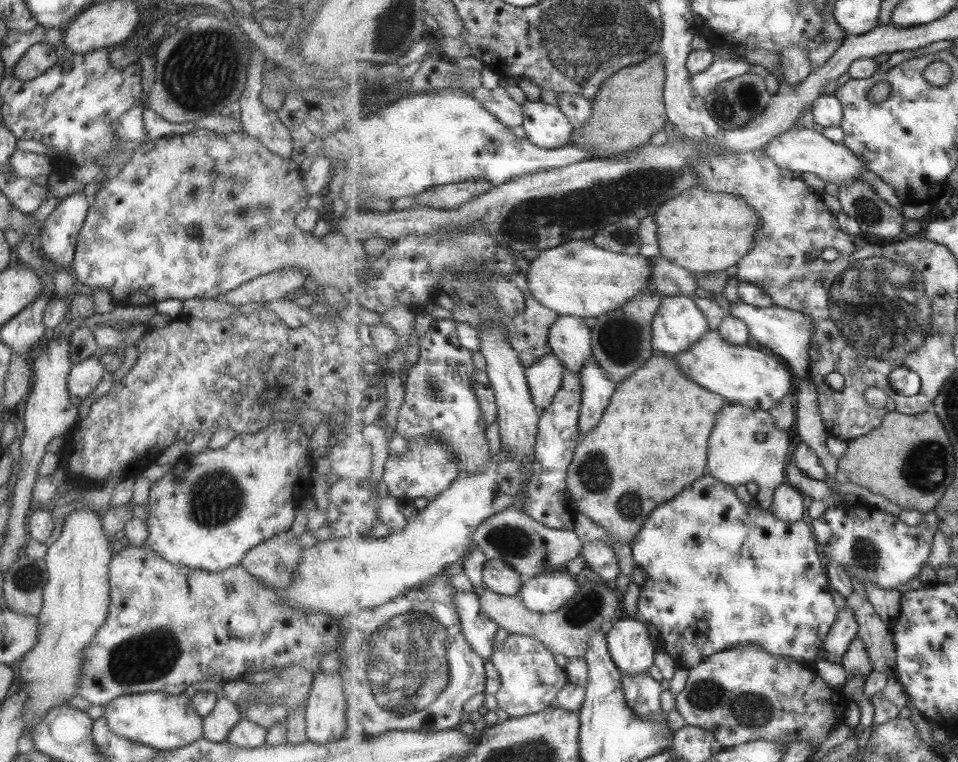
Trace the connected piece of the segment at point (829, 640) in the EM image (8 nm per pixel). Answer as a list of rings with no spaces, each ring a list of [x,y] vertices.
[[[845,604],[837,616],[837,623],[825,639],[825,659],[842,664],[843,655],[847,652],[853,639],[858,636],[859,622],[853,614],[853,609]]]

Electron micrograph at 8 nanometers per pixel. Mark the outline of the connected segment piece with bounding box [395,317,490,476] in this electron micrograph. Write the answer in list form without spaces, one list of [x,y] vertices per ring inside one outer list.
[[[438,317],[432,324],[432,329],[420,339],[420,359],[414,366],[408,367],[406,372],[406,400],[399,407],[395,431],[406,440],[412,441],[435,433],[441,435],[454,450],[454,459],[460,464],[461,476],[472,475],[488,465],[489,442],[485,436],[484,426],[480,424],[483,416],[480,409],[479,395],[476,393],[475,366],[471,358],[472,350],[463,346],[455,319]]]

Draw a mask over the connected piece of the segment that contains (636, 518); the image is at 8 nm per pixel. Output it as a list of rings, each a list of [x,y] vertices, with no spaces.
[[[655,352],[645,366],[625,384],[619,384],[613,402],[595,430],[587,433],[576,448],[568,470],[568,491],[577,503],[577,514],[586,515],[601,526],[616,542],[632,544],[651,514],[665,502],[674,500],[690,485],[707,474],[707,444],[713,432],[717,412],[725,400],[683,376],[674,355]]]

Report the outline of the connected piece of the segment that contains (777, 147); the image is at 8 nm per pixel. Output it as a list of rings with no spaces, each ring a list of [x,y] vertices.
[[[793,127],[785,134],[773,137],[763,150],[777,163],[777,166],[800,173],[812,172],[825,183],[851,185],[853,181],[860,181],[859,172],[861,170],[868,170],[866,164],[857,158],[857,155],[853,154],[853,151],[849,150],[844,143],[831,142],[822,133],[805,127]]]

